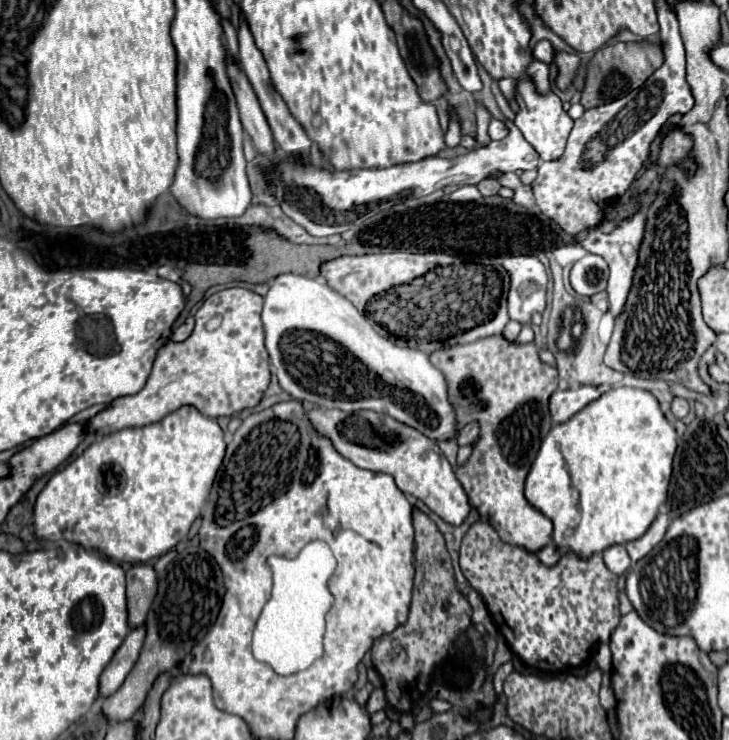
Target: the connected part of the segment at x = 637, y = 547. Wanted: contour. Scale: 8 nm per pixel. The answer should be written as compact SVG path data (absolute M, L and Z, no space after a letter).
M660 513L660 515L654 519L654 523L650 525L650 529L648 529L640 539L630 541L630 543L626 545L628 555L630 555L630 559L632 559L634 563L636 563L638 559L642 559L646 553L650 553L650 551L662 541L662 537L664 537L664 533L666 533L666 529L668 529L668 523L670 523L668 515L666 515L666 513Z

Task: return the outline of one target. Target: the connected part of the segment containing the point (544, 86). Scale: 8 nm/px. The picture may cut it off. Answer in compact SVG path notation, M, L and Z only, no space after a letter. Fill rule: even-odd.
M532 61L532 67L528 67L528 73L536 79L536 87L540 91L548 93L550 91L550 65L542 61Z

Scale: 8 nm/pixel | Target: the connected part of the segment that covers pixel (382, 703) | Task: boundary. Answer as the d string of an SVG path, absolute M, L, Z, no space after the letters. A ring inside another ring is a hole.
M374 689L368 703L366 703L366 711L376 713L376 711L384 709L386 705L388 705L388 701L386 701L386 695L384 695L384 689Z

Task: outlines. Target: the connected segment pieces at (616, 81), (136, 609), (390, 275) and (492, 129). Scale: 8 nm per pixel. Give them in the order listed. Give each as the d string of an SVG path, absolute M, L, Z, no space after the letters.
M648 41L640 43L614 43L608 47L602 47L594 53L590 65L588 65L588 77L582 91L582 105L584 109L594 109L598 105L606 105L616 101L618 97L624 97L626 93L638 89L644 85L644 81L664 63L662 49L658 45L652 45Z
M138 563L126 571L126 595L128 595L128 623L138 627L144 623L146 613L156 597L158 575L150 563Z
M380 253L380 255L356 255L356 257L344 255L344 257L338 257L334 261L324 263L320 267L320 273L322 273L322 277L326 277L326 281L330 283L332 289L336 289L340 295L346 295L346 299L350 299L358 311L364 311L364 303L368 299L372 299L372 295L376 295L376 292L382 293L392 289L392 287L410 283L434 267L444 267L444 263L452 263L452 259L456 259L456 257L442 255L442 253Z
M492 119L490 127L488 127L488 135L490 135L490 139L504 139L508 135L508 129L506 129L506 125L502 121Z

